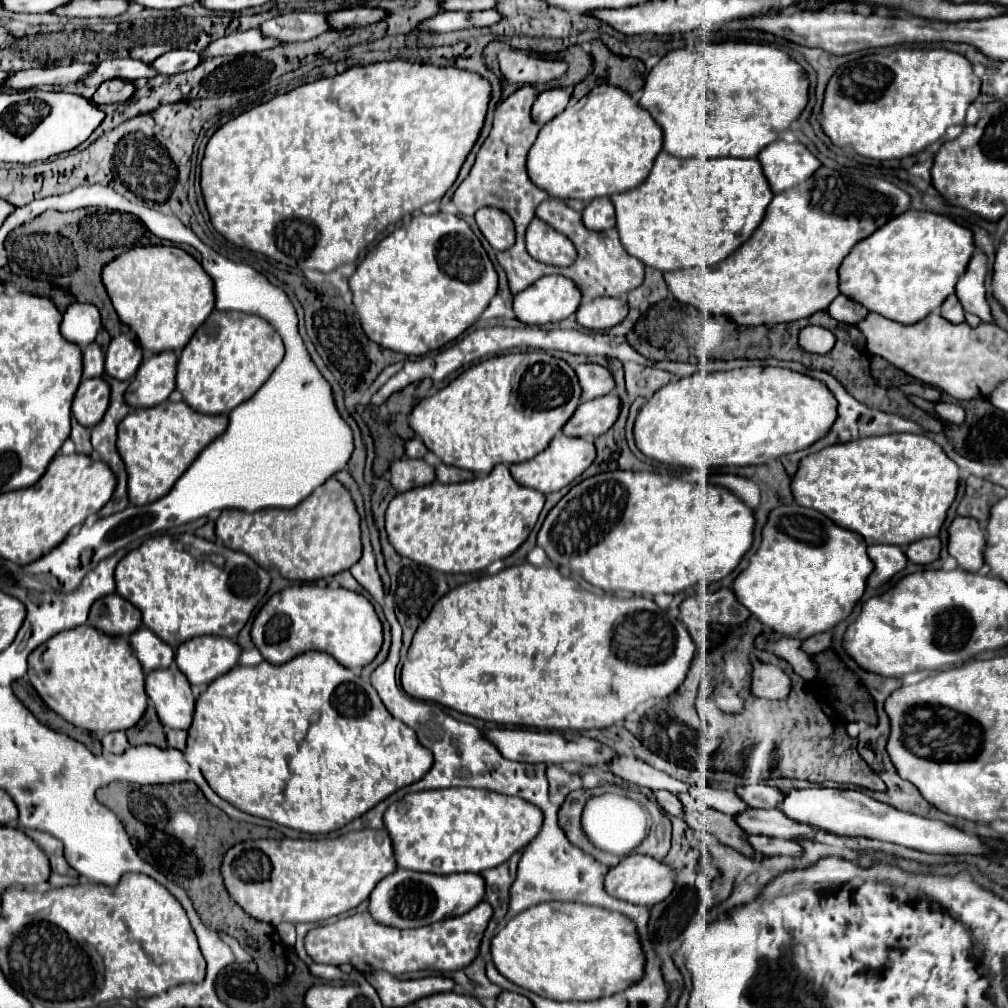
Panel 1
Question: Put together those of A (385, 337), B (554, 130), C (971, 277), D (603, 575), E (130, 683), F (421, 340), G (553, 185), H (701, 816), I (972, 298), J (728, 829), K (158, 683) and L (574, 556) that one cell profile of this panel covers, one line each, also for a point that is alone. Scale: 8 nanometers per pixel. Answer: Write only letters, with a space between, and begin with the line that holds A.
A F
B G
C I
D L
E
H J
K

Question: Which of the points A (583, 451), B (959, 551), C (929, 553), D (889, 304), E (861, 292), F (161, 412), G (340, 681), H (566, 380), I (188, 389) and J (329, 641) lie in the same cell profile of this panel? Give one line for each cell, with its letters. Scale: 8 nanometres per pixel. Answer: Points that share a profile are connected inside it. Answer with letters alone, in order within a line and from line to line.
A
B
C
D E
F
G
H
I
J

